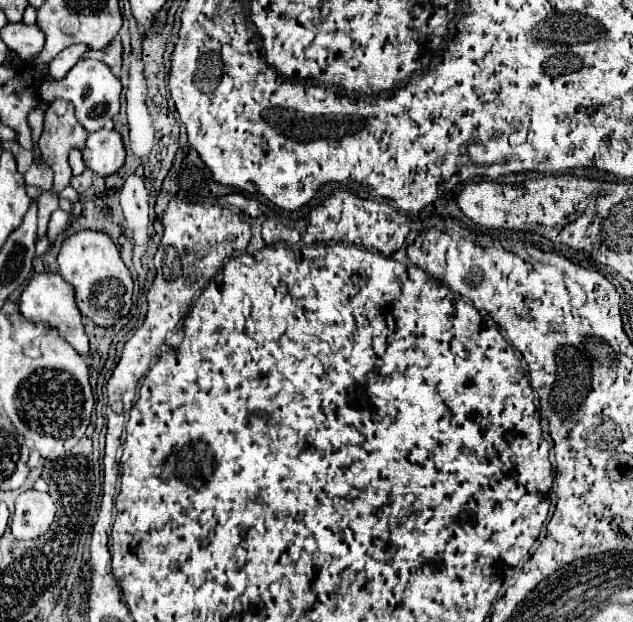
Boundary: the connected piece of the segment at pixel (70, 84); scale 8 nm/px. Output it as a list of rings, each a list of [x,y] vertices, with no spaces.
[[[87,58],[79,60],[61,80],[47,80],[43,82],[43,100],[65,98],[73,102],[75,116],[83,124],[83,128],[93,134],[105,126],[105,122],[119,114],[121,110],[121,80],[107,68],[103,62]]]

